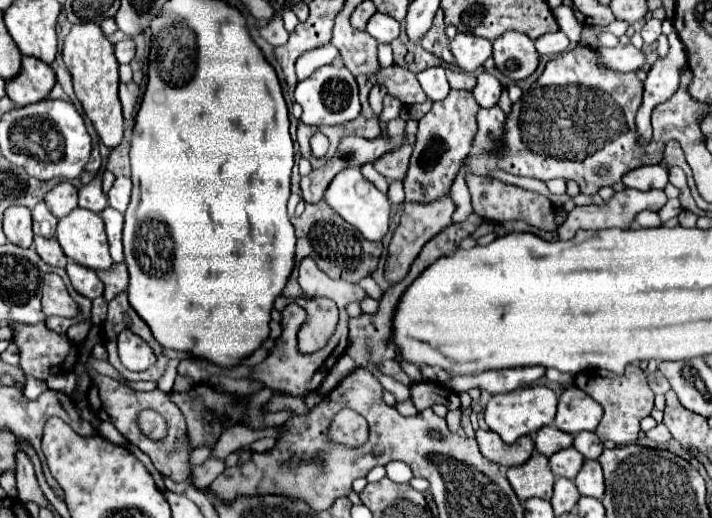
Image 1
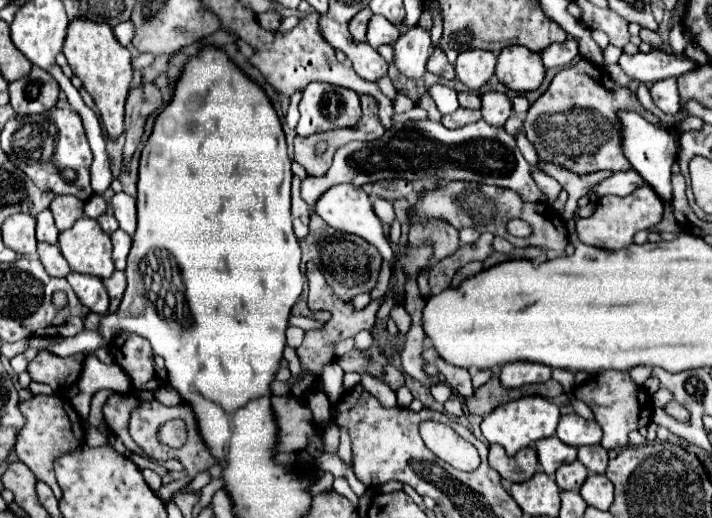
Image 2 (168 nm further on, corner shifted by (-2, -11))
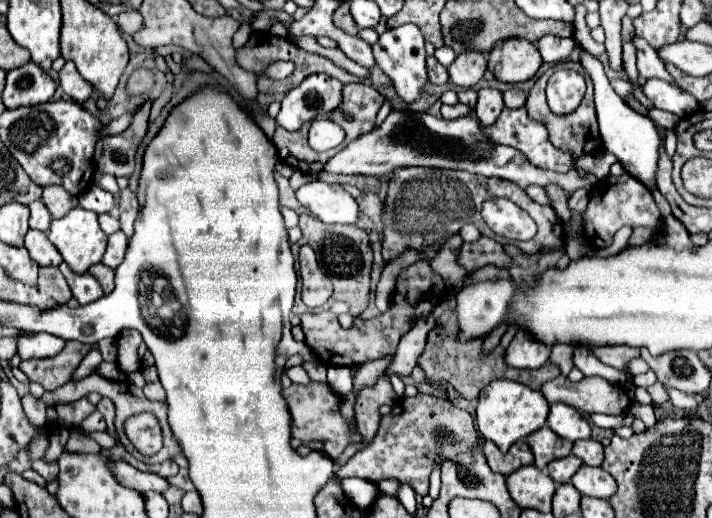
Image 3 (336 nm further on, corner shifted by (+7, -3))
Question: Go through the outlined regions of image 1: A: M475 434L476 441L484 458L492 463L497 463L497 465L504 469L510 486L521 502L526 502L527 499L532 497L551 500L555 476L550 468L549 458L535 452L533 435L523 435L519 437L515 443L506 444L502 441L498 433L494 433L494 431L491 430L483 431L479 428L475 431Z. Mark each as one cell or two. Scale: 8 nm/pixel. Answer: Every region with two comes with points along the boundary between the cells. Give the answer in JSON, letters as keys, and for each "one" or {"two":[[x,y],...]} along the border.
{"A":{"two":[[535,452],[523,463],[507,466],[504,469]]}}

